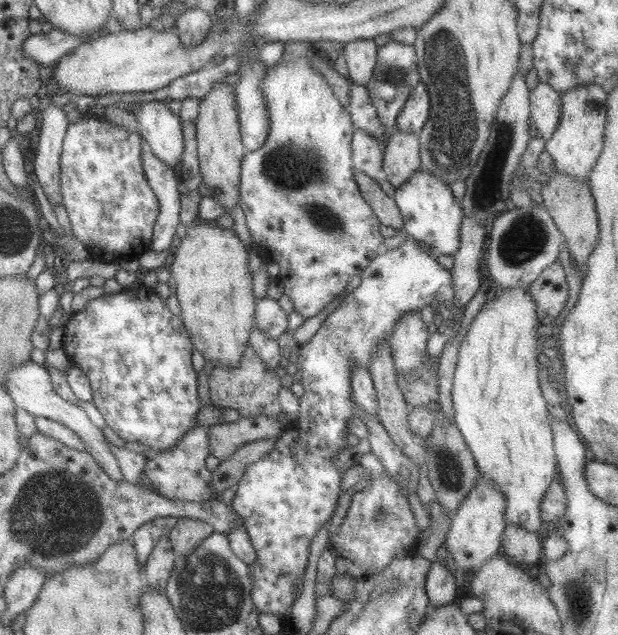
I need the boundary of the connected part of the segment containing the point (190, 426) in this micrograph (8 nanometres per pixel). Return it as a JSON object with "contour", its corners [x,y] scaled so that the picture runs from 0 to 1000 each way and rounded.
{"contour":[[[228,447],[222,452],[209,452],[209,455],[199,452],[191,461],[168,461],[154,471],[144,472],[136,487],[115,493],[115,501],[112,506],[105,506],[105,512],[102,512],[99,548],[117,575],[131,580],[138,592],[141,592],[149,616],[149,633],[163,655],[167,655],[170,669],[176,671],[176,674],[180,674],[180,677],[183,677],[201,696],[220,696],[235,709],[238,717],[248,717],[278,707],[286,696],[317,672],[317,655],[325,641],[325,635],[319,624],[317,586],[309,576],[311,543],[306,531],[307,528],[296,515],[291,499],[277,494],[273,487],[270,487],[267,471],[259,469],[251,461],[249,455]]]}

